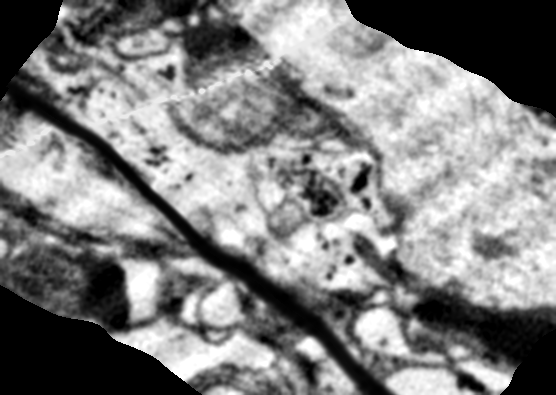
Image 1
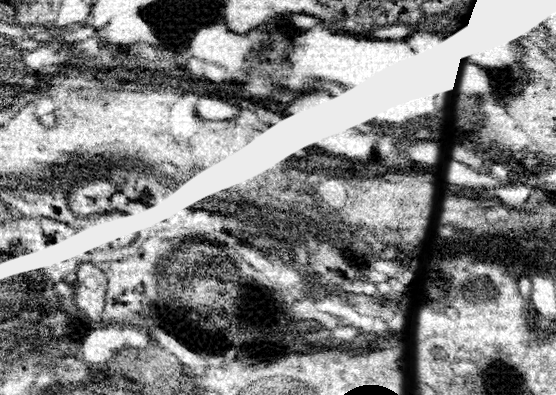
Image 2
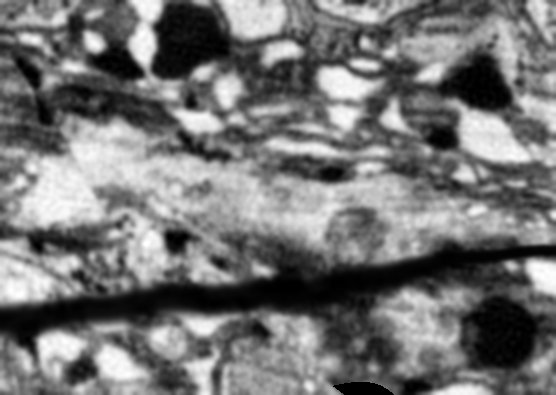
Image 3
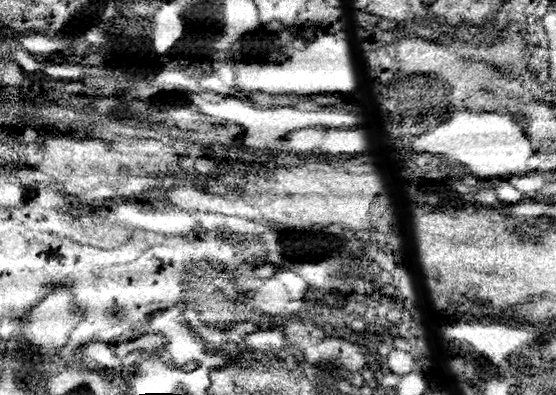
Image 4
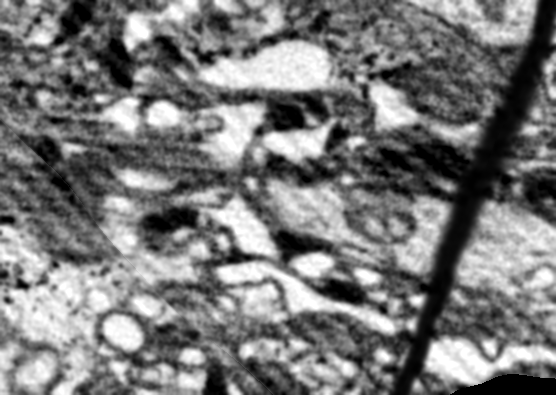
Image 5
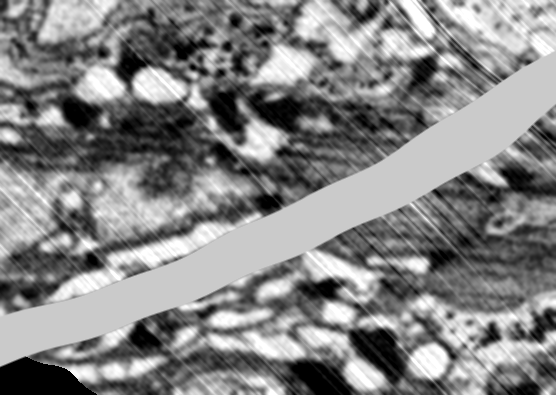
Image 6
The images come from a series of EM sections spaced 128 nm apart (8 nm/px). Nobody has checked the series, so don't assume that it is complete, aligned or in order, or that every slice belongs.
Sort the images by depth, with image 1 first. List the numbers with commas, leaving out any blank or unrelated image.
1, 2, 3, 4, 5, 6

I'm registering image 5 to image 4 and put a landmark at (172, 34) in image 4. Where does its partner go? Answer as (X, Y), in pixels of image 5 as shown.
(144, 30)

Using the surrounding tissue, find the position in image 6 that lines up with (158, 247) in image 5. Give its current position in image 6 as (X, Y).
(388, 299)

